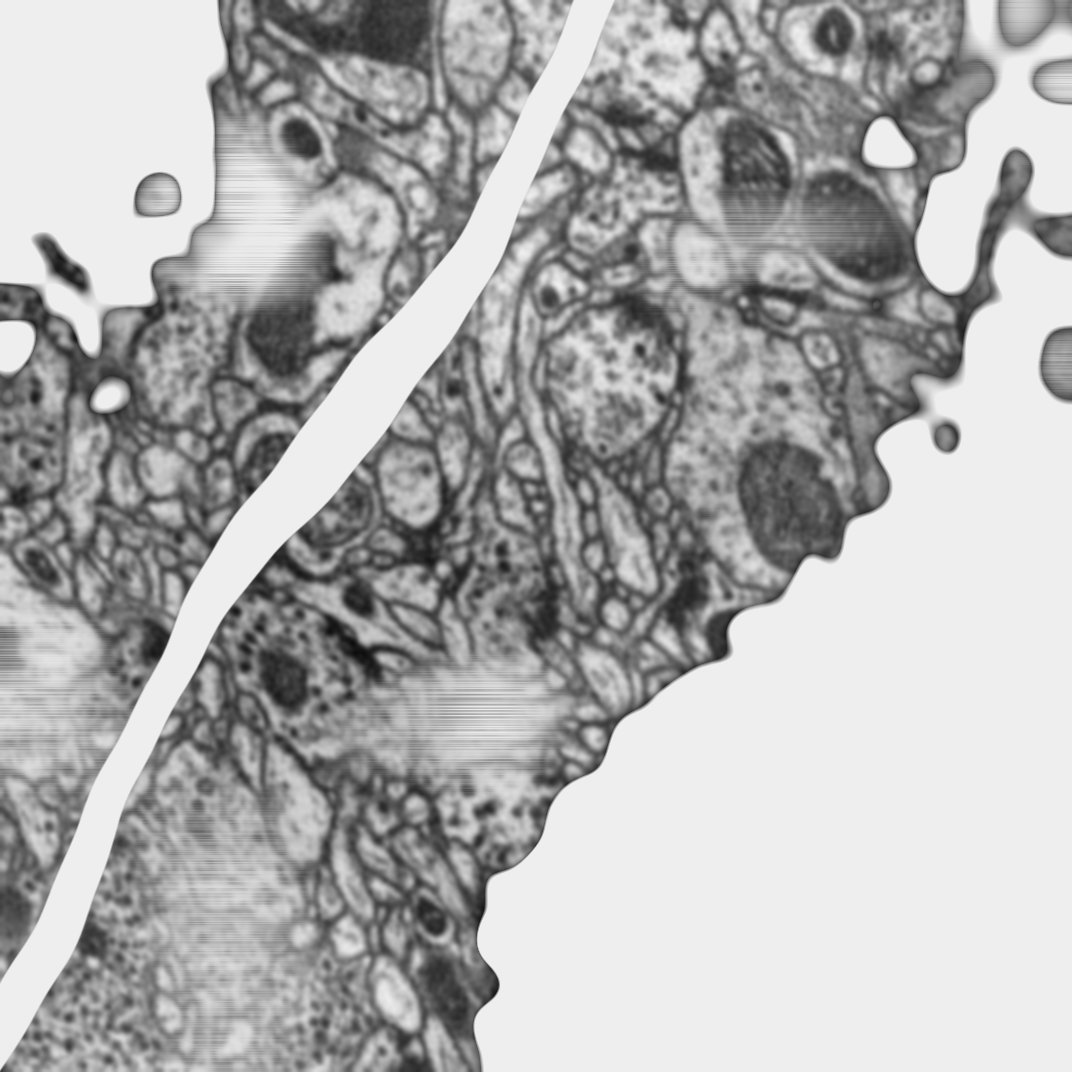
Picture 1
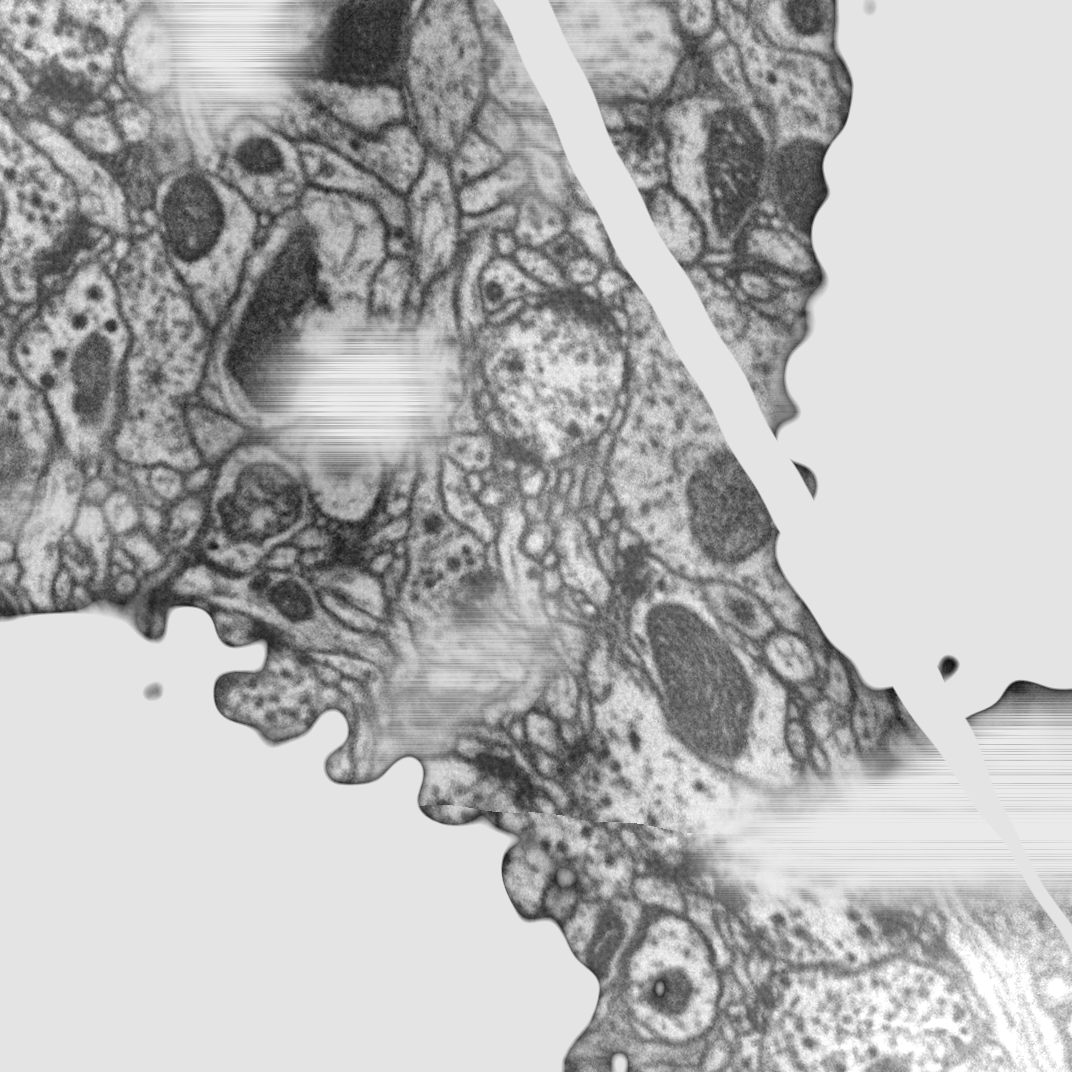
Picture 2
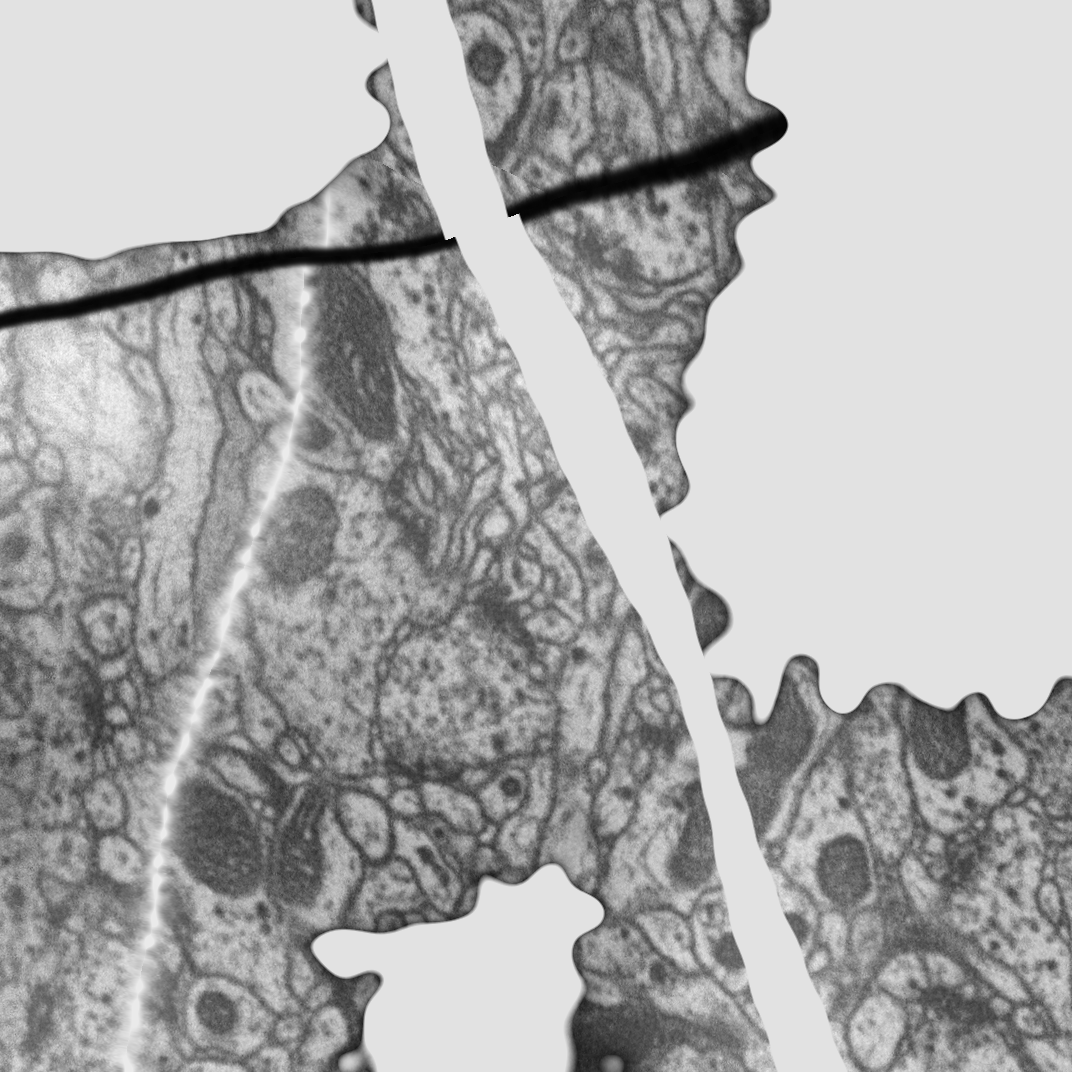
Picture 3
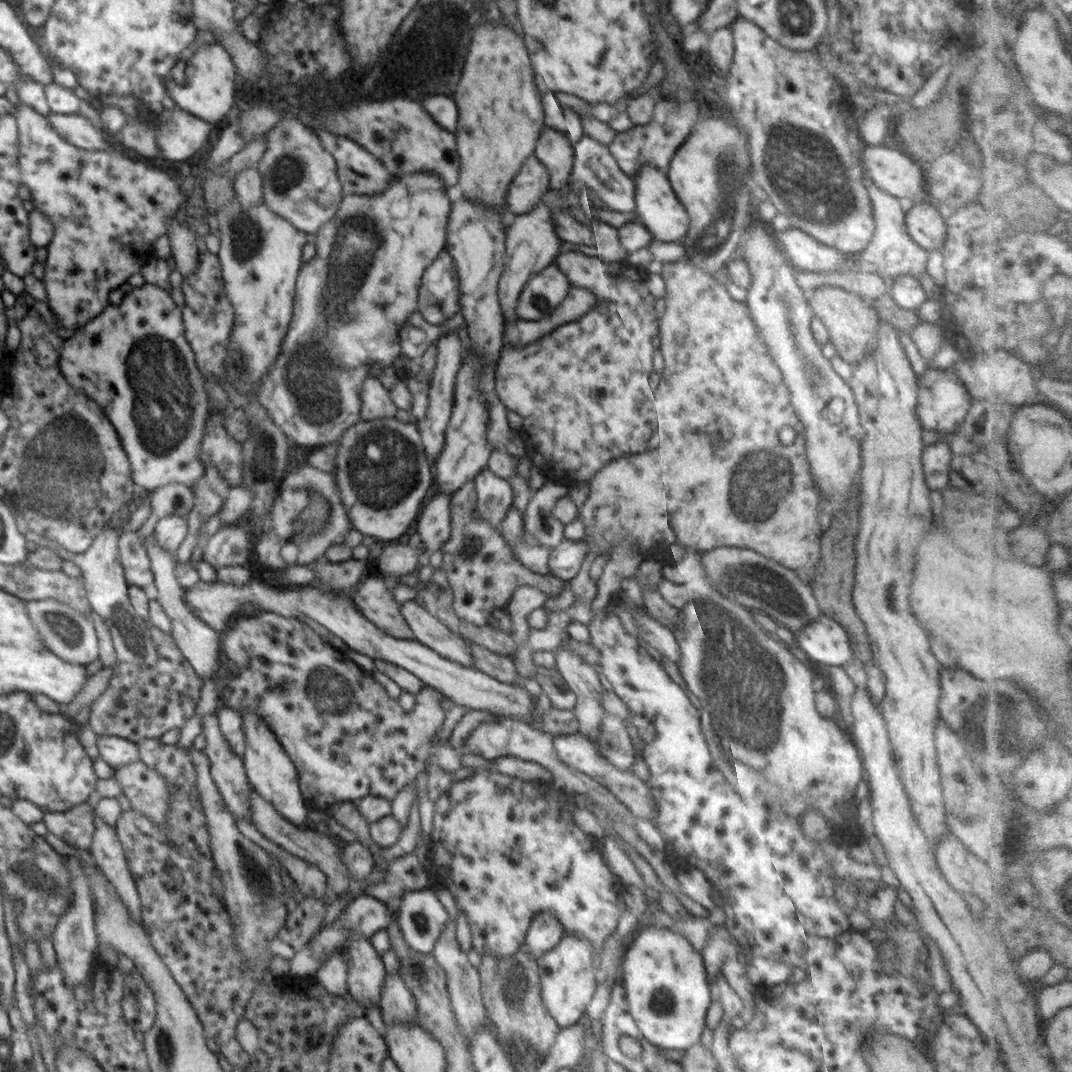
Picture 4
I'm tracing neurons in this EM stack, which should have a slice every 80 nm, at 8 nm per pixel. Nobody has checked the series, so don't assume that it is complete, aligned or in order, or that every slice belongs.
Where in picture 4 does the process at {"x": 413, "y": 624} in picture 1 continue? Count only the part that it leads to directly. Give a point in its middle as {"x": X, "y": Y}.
{"x": 373, "y": 599}

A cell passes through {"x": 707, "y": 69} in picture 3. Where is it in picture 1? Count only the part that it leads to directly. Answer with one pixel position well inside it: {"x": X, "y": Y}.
{"x": 394, "y": 995}

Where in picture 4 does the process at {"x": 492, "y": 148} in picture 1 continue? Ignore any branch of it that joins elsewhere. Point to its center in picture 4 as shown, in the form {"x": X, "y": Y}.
{"x": 532, "y": 184}

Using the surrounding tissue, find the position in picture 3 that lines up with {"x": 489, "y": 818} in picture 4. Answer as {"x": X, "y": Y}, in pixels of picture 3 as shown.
{"x": 657, "y": 233}

